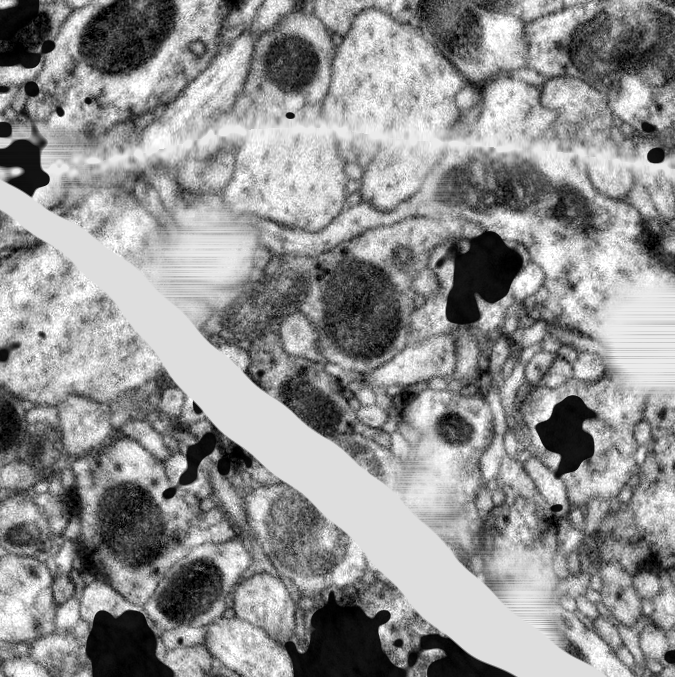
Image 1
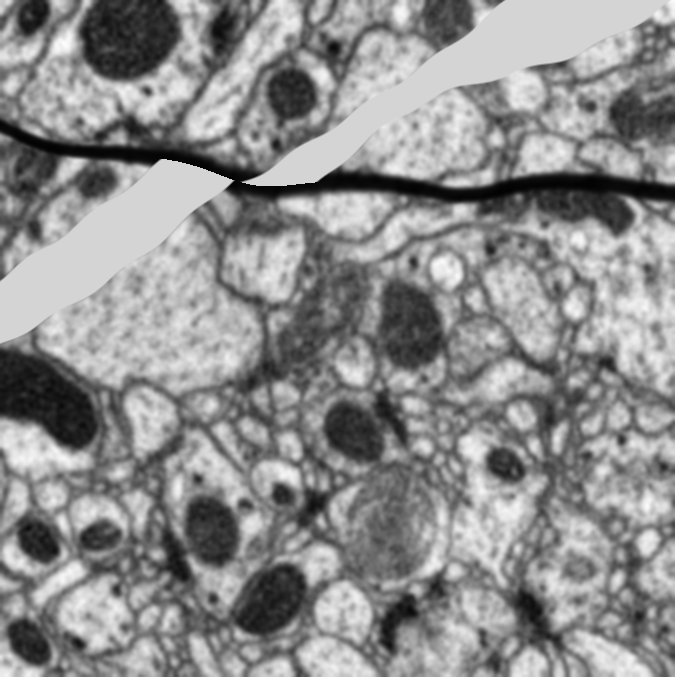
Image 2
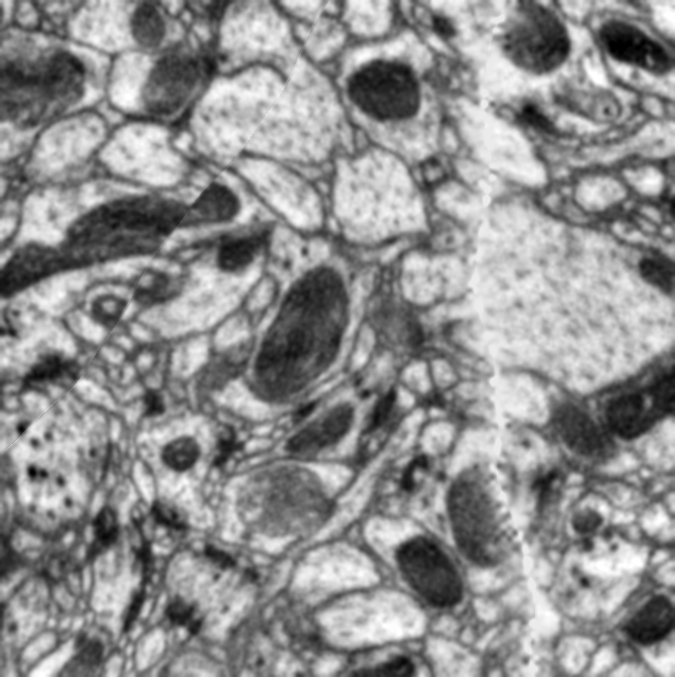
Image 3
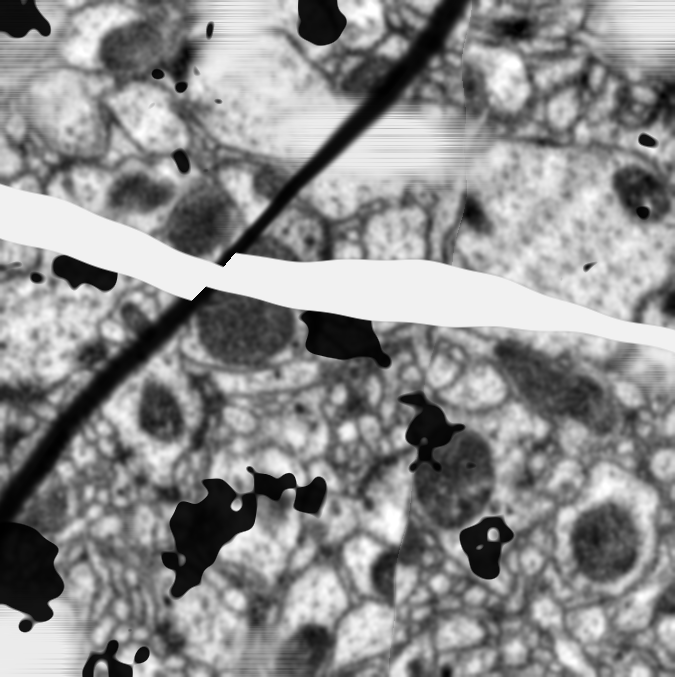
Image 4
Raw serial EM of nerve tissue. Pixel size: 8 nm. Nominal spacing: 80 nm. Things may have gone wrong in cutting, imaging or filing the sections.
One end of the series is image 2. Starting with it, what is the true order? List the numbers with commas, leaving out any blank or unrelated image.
2, 1, 3, 4

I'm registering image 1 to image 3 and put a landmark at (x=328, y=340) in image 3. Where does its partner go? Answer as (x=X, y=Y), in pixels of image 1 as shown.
(x=331, y=322)

